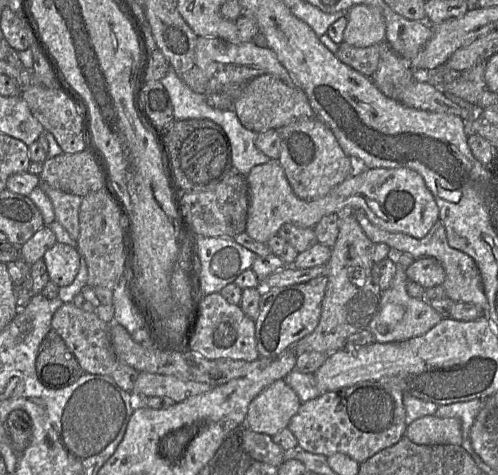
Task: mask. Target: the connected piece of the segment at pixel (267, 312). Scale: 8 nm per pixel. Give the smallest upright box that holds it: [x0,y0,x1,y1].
[255,276,328,357]

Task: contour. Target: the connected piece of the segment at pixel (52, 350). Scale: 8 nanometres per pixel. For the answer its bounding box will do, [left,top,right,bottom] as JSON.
[36,329,85,389]

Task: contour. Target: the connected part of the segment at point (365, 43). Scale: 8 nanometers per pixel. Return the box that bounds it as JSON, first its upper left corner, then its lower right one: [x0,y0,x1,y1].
[343,4,386,48]

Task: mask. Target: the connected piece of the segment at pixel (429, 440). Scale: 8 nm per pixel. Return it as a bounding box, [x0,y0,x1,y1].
[406,415,463,445]

